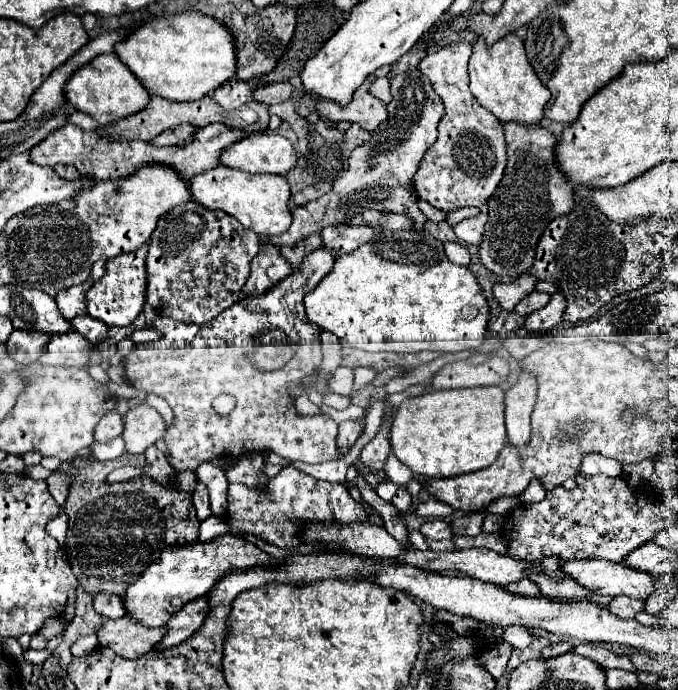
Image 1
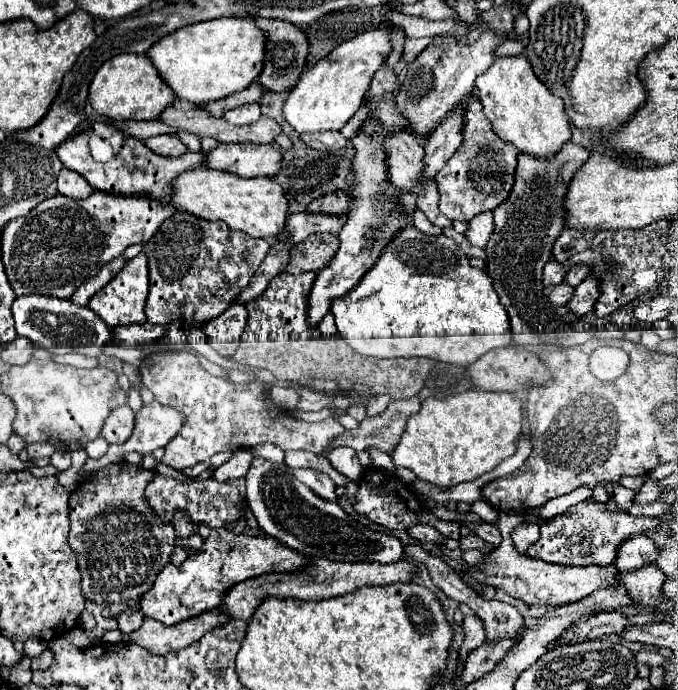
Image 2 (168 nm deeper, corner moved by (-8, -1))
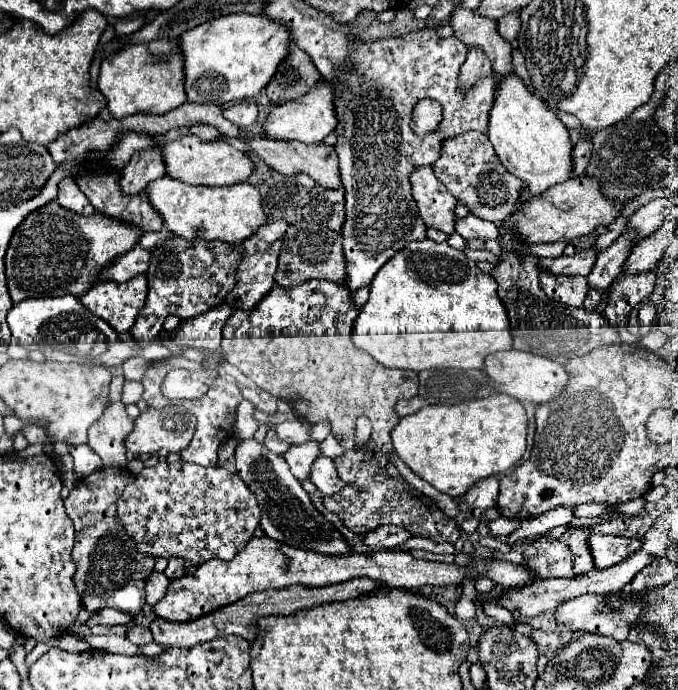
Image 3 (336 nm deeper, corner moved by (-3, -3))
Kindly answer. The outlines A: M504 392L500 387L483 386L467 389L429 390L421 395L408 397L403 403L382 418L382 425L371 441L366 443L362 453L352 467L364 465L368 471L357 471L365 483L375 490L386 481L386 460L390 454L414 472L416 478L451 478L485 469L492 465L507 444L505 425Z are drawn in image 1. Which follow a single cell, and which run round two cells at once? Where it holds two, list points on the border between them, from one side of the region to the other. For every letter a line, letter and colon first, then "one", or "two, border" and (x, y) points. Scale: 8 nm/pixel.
A: two, border (393, 413), (388, 432), (392, 453)

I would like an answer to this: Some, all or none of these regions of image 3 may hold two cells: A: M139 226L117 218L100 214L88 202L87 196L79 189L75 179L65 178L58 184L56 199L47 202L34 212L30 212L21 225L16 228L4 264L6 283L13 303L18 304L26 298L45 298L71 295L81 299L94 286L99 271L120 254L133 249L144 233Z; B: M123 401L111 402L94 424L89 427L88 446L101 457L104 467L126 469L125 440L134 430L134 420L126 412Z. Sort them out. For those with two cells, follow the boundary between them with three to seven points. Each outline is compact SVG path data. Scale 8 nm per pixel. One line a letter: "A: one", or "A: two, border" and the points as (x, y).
A: two, border (56, 198), (60, 205), (76, 213), (88, 214), (94, 211)
B: one

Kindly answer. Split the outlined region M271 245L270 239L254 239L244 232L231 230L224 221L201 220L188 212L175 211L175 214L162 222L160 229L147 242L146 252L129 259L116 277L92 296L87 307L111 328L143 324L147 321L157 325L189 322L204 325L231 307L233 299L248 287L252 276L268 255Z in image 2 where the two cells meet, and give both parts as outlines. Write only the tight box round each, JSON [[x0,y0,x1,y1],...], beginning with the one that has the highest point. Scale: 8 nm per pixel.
[[145,211,271,325],[87,253,149,328]]

